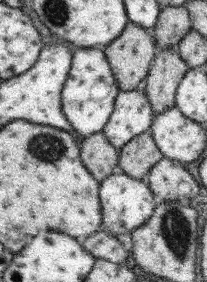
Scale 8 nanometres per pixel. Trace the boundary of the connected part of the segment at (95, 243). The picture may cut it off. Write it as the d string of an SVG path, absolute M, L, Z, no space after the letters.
M102 229L101 232L93 233L87 239L81 240L81 244L96 258L117 264L125 264L127 256L129 256L129 251L123 247L123 243L107 230Z

